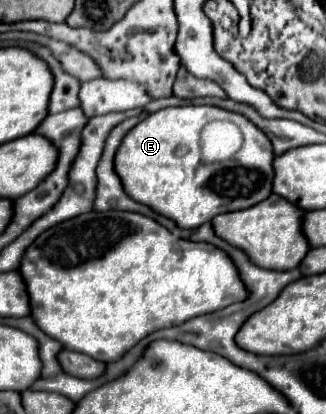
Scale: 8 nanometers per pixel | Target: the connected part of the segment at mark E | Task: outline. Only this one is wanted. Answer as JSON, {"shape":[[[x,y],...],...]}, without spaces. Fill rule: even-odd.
{"shape":[[[176,106],[150,114],[122,140],[114,162],[128,196],[172,218],[180,228],[198,228],[218,214],[250,208],[266,200],[274,186],[274,150],[268,136],[242,114],[216,106]],[[210,120],[230,120],[244,134],[242,150],[228,162],[208,164],[200,156],[200,130]]]}

